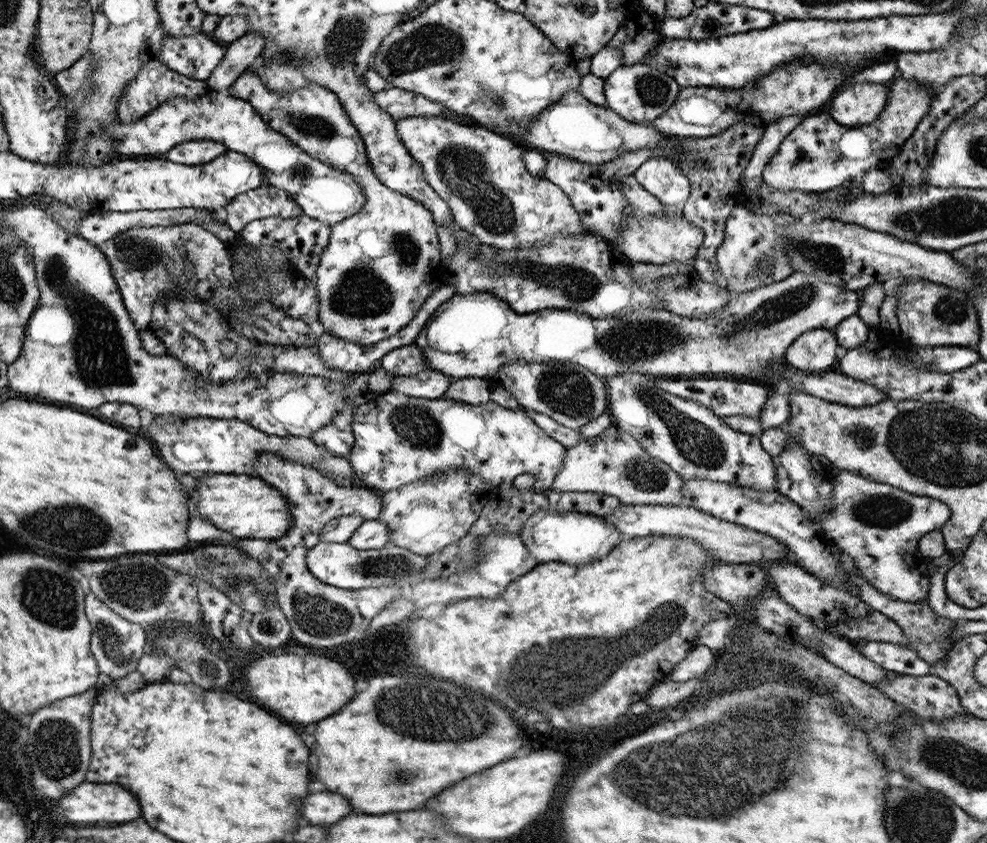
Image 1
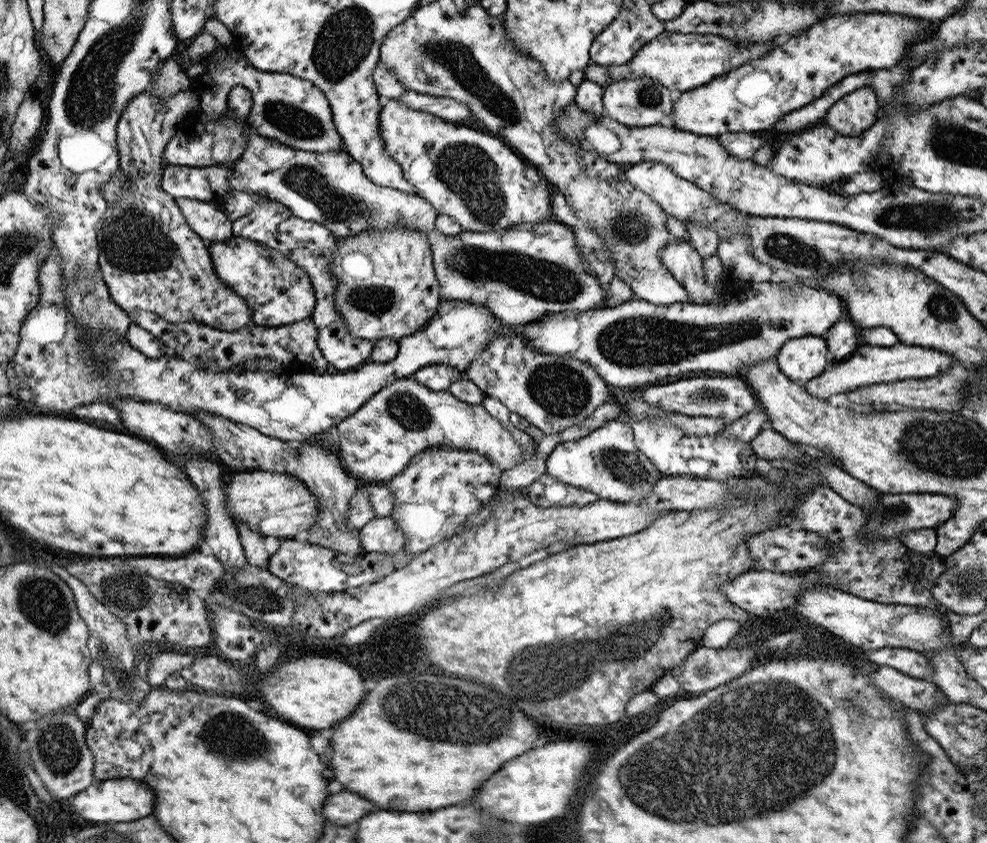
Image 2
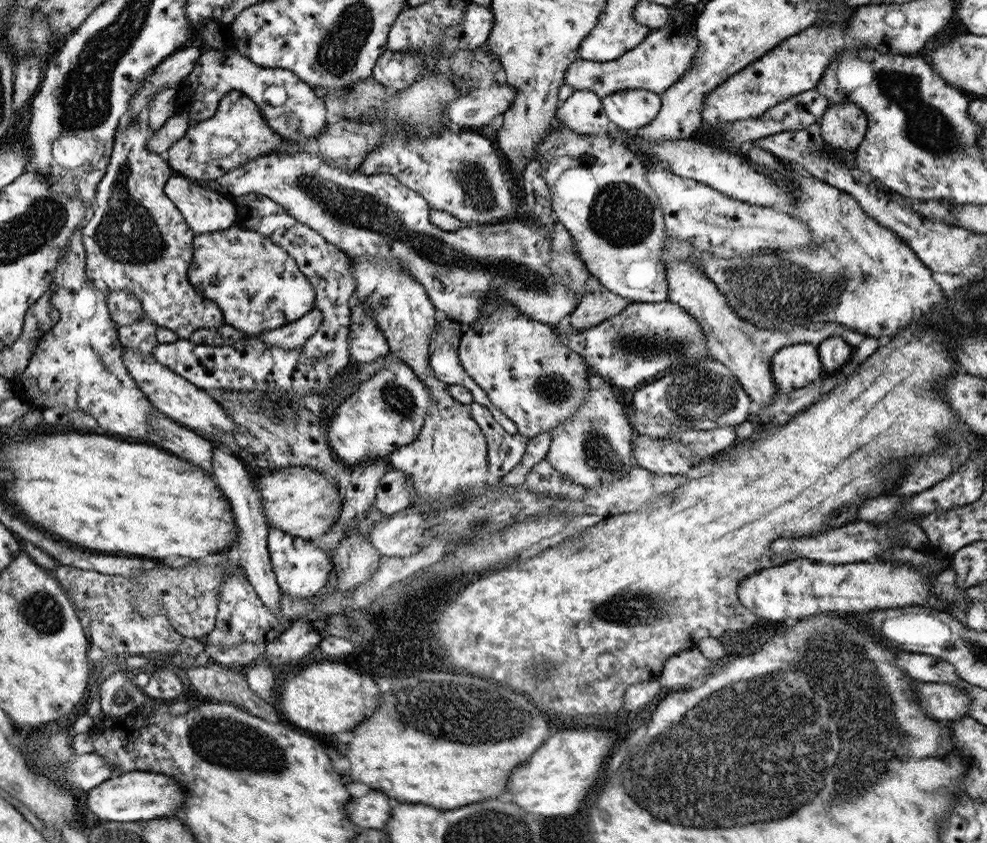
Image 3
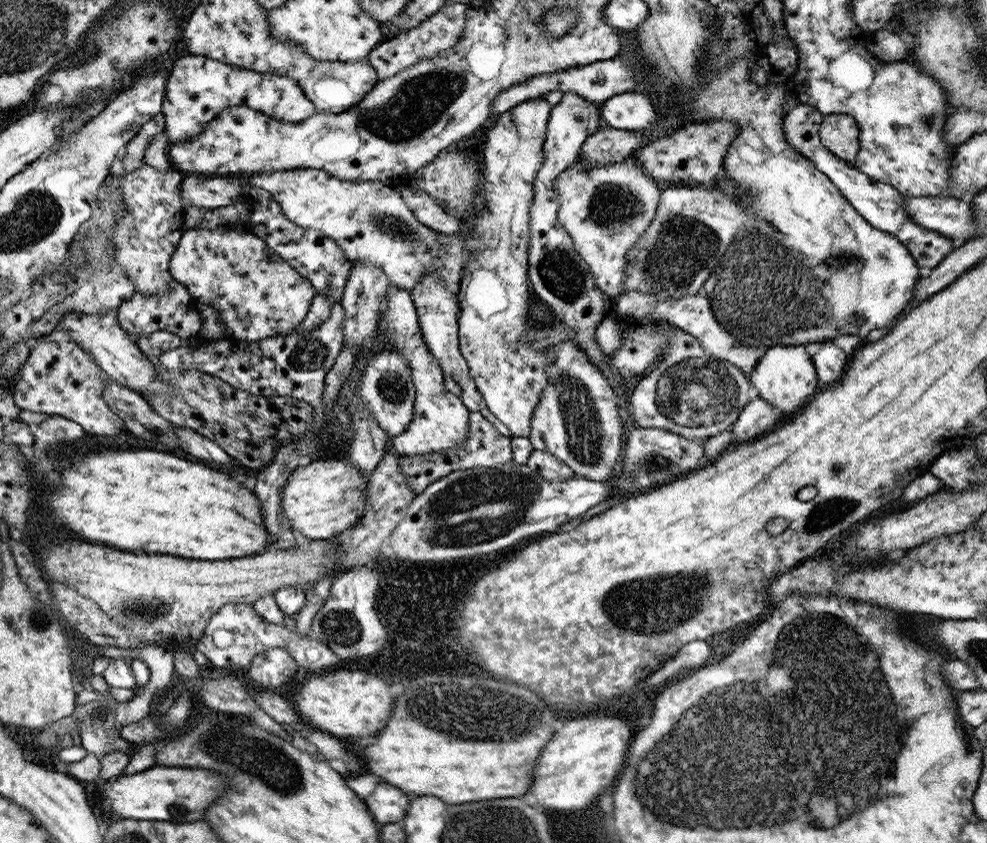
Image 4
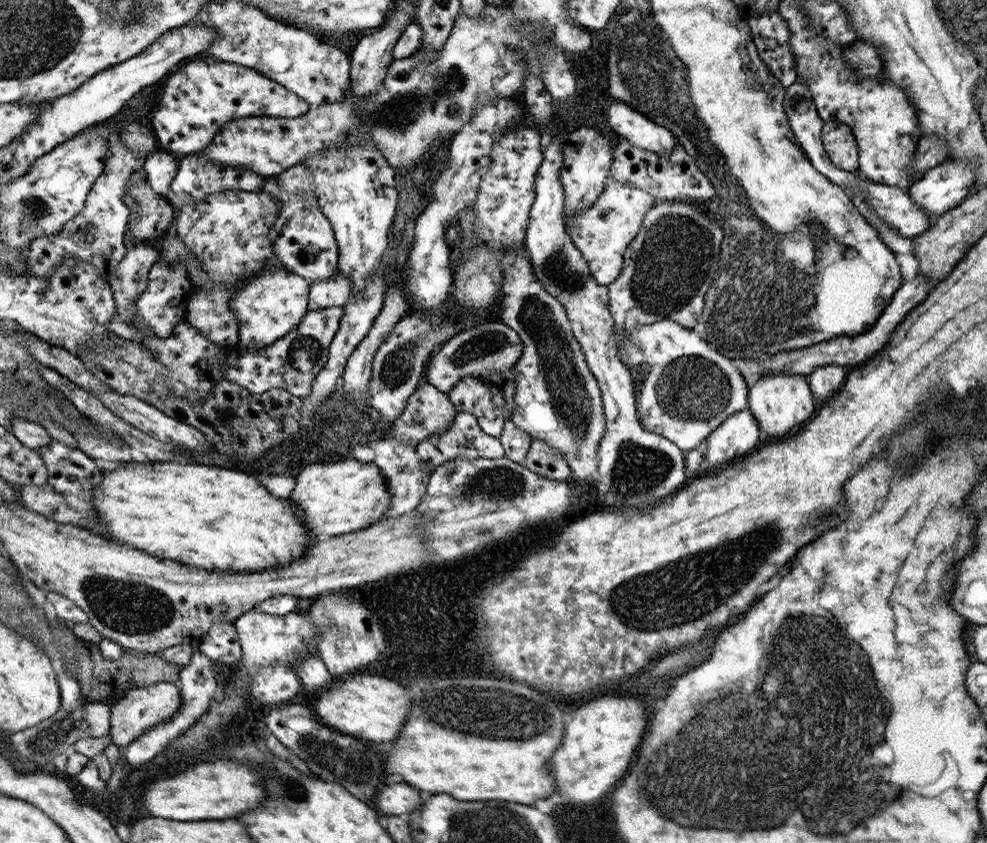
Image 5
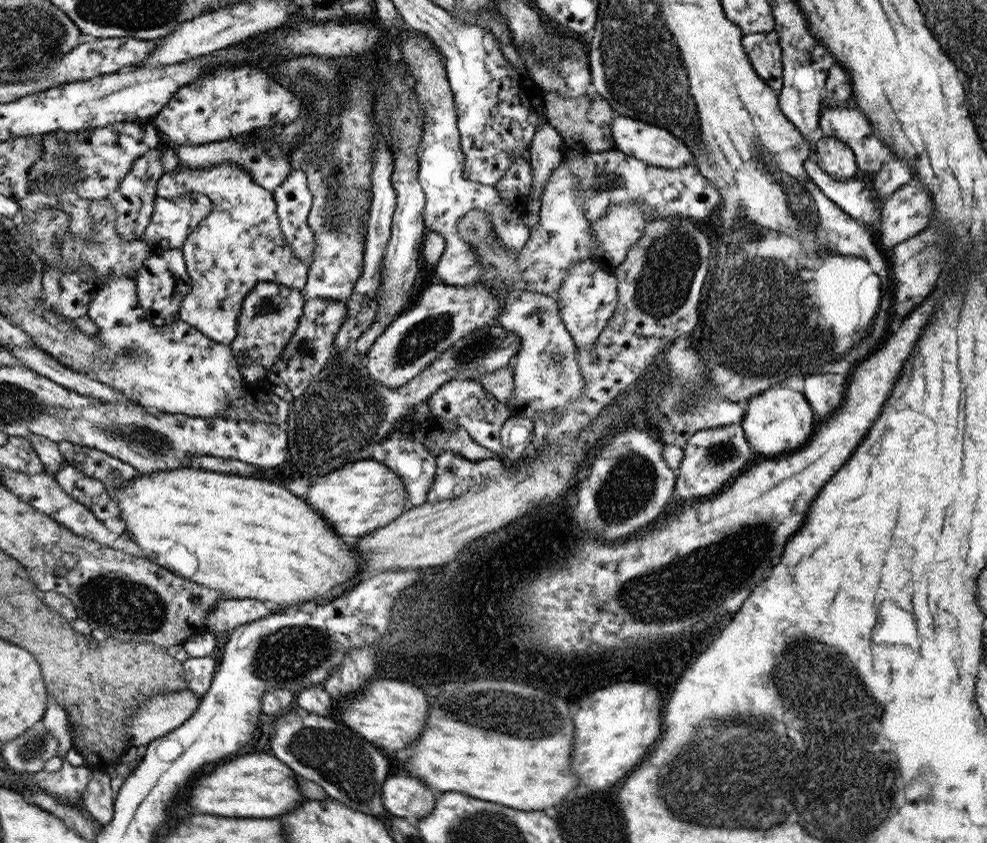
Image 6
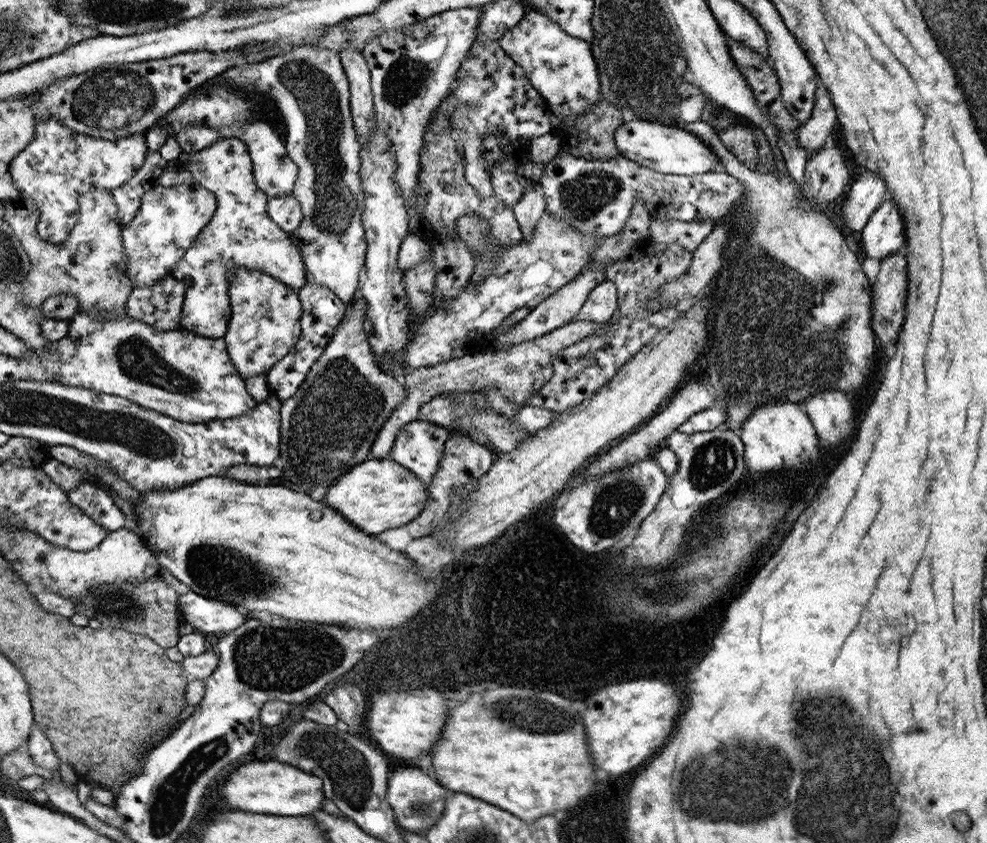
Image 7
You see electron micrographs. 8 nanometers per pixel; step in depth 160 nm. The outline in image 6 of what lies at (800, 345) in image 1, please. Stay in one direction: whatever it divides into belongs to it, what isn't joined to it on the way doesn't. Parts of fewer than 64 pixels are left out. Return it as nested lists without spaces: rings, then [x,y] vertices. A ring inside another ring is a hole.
[[[785,383],[766,389],[748,399],[748,411],[741,420],[744,435],[748,438],[748,445],[756,451],[756,458],[775,458],[790,454],[803,448],[816,428],[816,419],[810,403],[803,393],[790,389]]]

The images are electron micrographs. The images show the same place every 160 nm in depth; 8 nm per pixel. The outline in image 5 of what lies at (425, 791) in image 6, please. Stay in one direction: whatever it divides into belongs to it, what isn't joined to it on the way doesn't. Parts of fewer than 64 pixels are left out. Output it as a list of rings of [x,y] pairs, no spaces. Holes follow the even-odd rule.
[[[390,784],[376,796],[376,806],[386,814],[410,814],[422,806],[420,792],[408,784]]]

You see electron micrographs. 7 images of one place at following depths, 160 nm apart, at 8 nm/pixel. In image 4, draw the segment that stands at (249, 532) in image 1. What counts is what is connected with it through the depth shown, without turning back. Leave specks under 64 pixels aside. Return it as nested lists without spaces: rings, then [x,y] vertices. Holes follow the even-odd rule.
[[[349,459],[312,462],[295,468],[282,486],[282,510],[286,512],[292,529],[312,541],[333,539],[353,528],[367,508],[369,478]]]

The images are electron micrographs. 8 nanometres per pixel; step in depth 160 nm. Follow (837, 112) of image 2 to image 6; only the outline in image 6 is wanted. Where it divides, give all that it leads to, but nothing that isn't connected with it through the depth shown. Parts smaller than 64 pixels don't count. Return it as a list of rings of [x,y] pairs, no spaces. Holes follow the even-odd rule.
[[[824,136],[818,140],[813,154],[817,158],[818,166],[835,180],[852,179],[858,172],[852,149],[833,136]]]

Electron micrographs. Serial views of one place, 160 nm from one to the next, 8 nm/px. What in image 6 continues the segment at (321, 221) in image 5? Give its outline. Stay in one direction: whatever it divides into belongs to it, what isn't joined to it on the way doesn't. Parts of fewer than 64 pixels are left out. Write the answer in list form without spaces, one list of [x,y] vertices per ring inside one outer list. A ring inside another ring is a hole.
[[[293,169],[287,179],[272,191],[276,196],[278,219],[286,242],[306,266],[313,261],[314,231],[308,225],[312,195],[305,174]]]

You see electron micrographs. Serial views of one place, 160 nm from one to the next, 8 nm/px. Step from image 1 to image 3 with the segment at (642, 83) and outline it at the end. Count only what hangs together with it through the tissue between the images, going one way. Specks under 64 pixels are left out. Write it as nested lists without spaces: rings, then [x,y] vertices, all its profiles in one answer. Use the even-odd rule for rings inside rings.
[[[648,90],[618,91],[601,99],[610,122],[628,132],[649,125],[661,109],[660,93]]]

